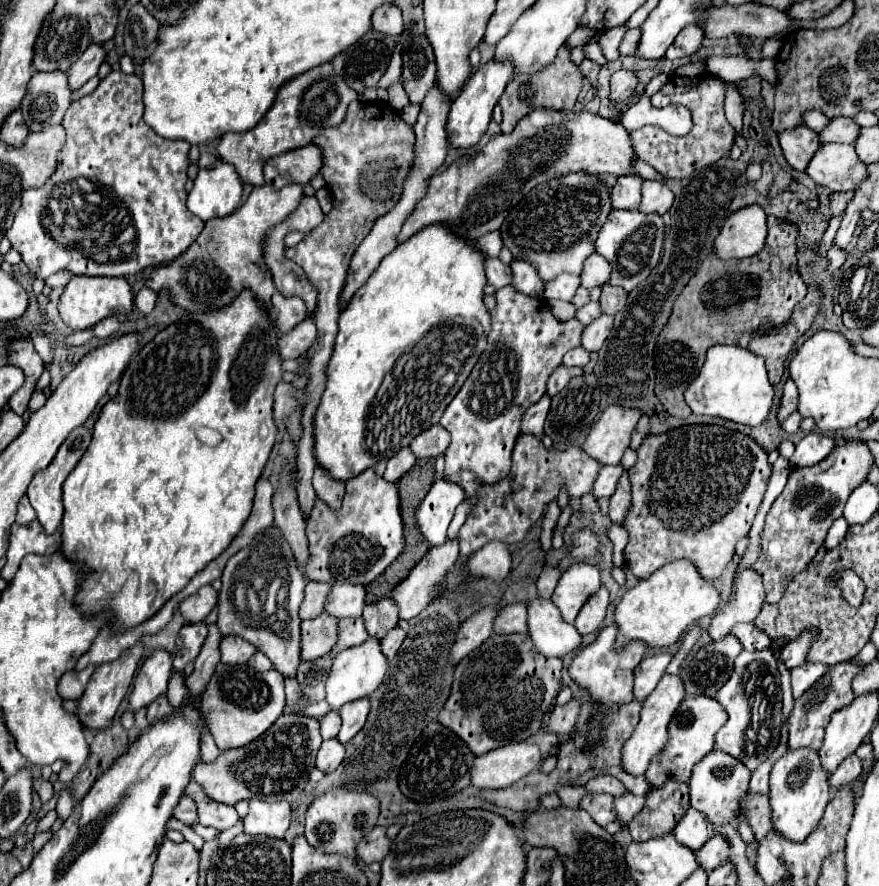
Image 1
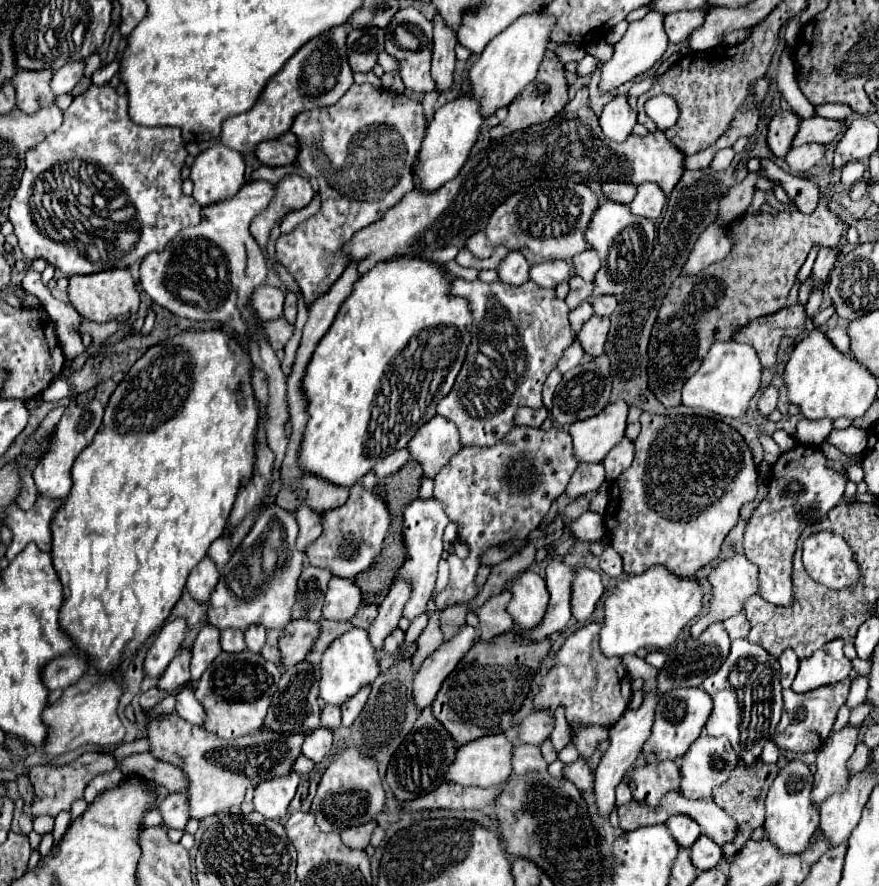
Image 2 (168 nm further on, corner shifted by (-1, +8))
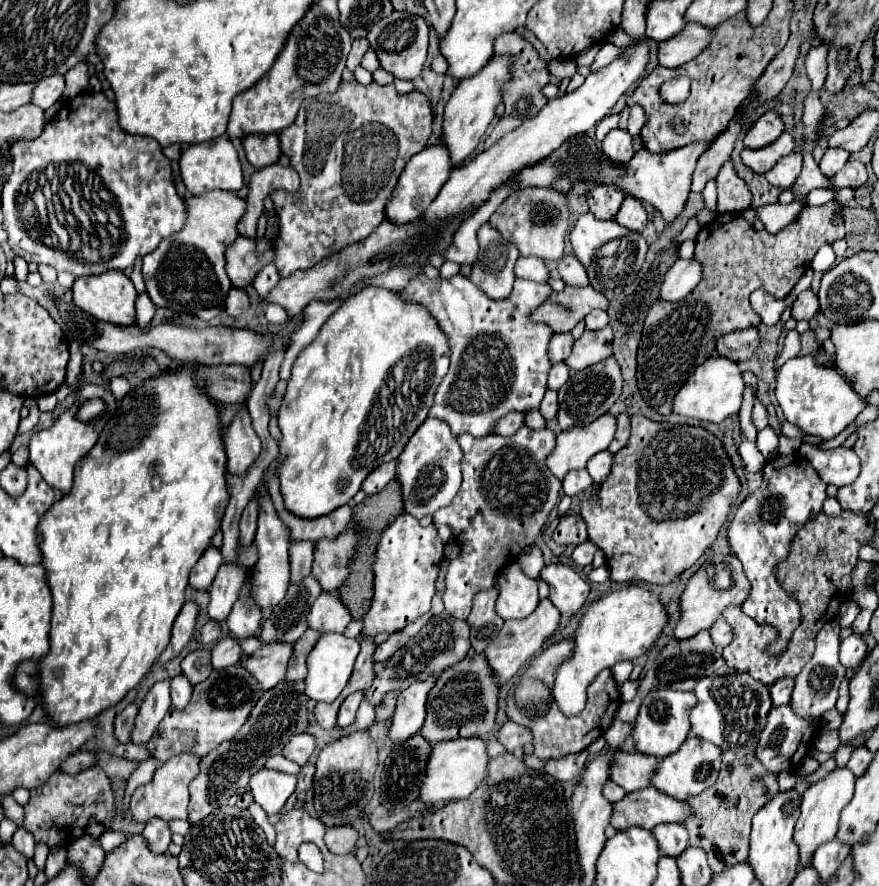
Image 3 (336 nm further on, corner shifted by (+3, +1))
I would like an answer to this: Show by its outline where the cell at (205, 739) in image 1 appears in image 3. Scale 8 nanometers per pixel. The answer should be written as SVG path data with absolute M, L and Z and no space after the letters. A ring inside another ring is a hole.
M183 674L173 676L169 682L171 682L171 704L173 704L173 708L183 710L191 700L193 686L189 684L189 680Z

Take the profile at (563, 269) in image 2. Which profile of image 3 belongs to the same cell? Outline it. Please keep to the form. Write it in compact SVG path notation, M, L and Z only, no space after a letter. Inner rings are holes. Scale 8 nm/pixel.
M521 256L517 260L517 266L515 266L515 276L535 280L535 282L547 282L549 270L547 270L547 266L543 264L541 258L525 258L525 256Z

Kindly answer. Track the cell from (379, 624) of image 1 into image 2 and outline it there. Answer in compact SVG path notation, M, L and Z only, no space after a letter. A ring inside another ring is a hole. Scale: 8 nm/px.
M361 605L359 607L359 611L357 611L357 615L351 619L351 623L355 625L355 627L361 627L361 629L367 629L371 623L373 623L373 619L377 617L377 605Z

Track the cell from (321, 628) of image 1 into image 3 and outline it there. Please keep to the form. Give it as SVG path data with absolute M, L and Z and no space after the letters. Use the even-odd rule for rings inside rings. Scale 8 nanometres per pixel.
M285 642L261 644L261 648L255 654L241 658L241 666L245 666L249 674L253 674L257 682L261 682L263 692L267 692L285 678L287 660L291 652L293 652L293 644L285 644Z

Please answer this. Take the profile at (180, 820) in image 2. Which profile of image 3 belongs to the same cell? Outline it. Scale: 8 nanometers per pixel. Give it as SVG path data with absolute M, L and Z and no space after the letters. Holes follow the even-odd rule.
M153 818L149 824L145 824L143 838L149 844L151 852L165 854L167 852L167 846L171 844L171 832L169 832L167 822L161 820L161 818Z

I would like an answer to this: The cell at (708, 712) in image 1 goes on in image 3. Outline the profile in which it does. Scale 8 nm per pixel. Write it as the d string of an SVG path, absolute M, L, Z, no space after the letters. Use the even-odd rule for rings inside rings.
M651 690L639 708L637 720L633 724L633 740L635 748L643 754L653 754L657 758L665 758L679 750L679 746L685 742L685 738L691 732L689 724L689 712L695 704L693 692L681 692L681 690Z

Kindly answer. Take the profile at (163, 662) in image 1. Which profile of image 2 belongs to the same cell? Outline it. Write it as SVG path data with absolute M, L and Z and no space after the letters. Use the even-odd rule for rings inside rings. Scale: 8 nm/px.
M175 619L161 627L157 639L153 641L153 645L149 647L149 651L145 655L143 669L145 669L147 677L159 677L165 671L169 661L179 651L181 643L185 639L185 631L187 631L185 619Z

